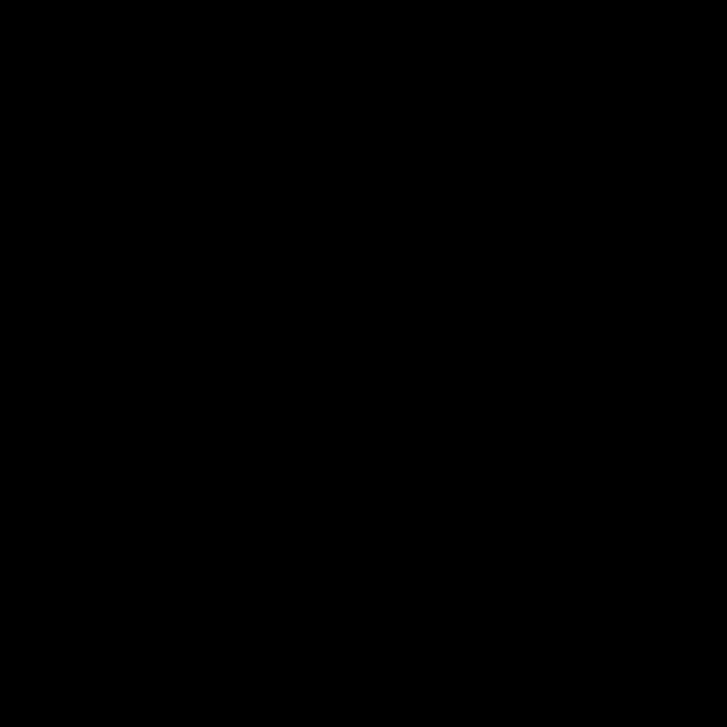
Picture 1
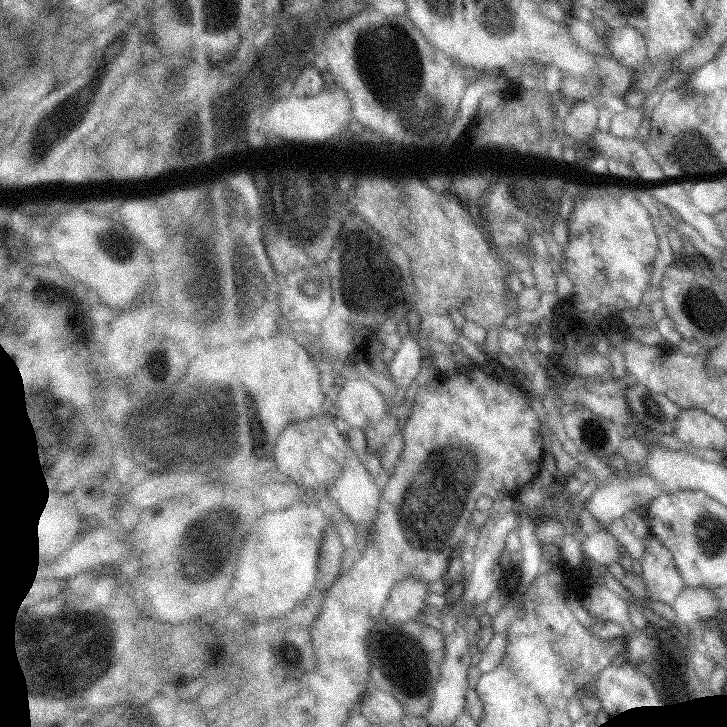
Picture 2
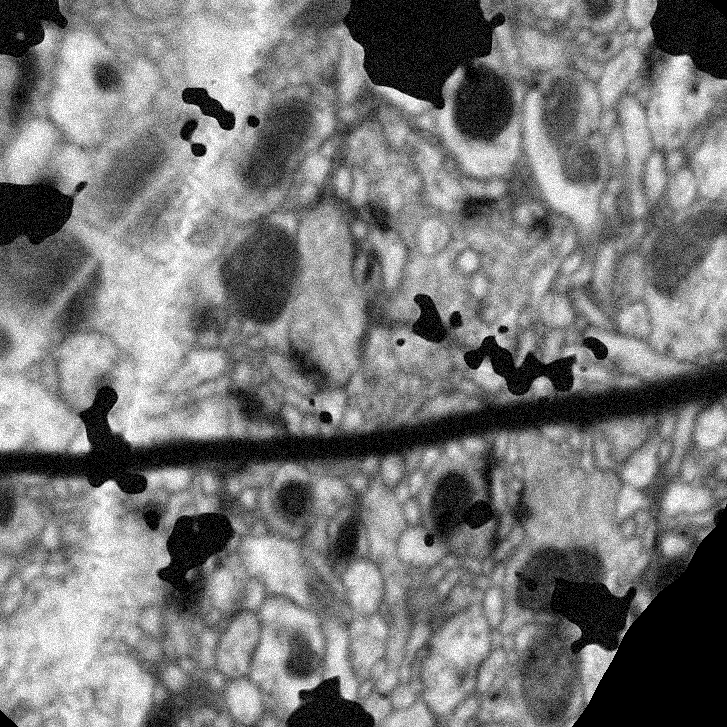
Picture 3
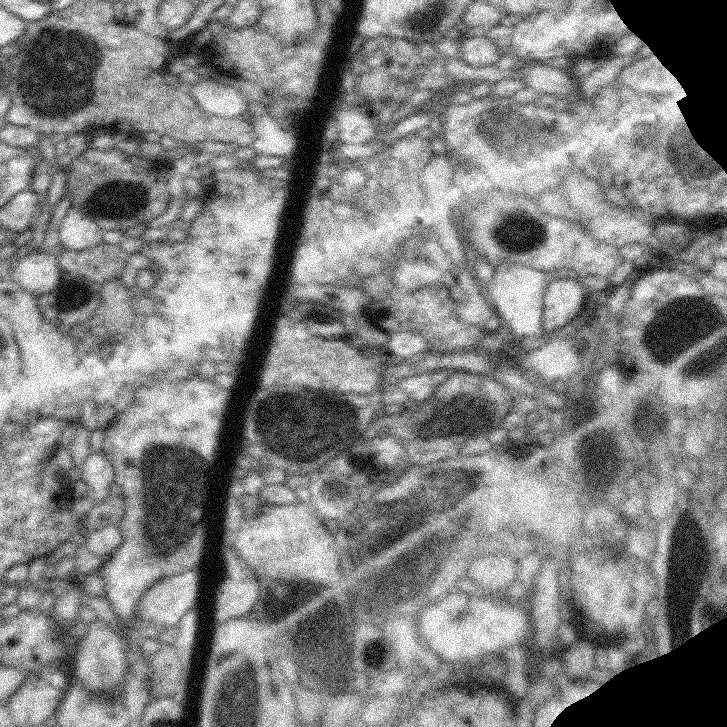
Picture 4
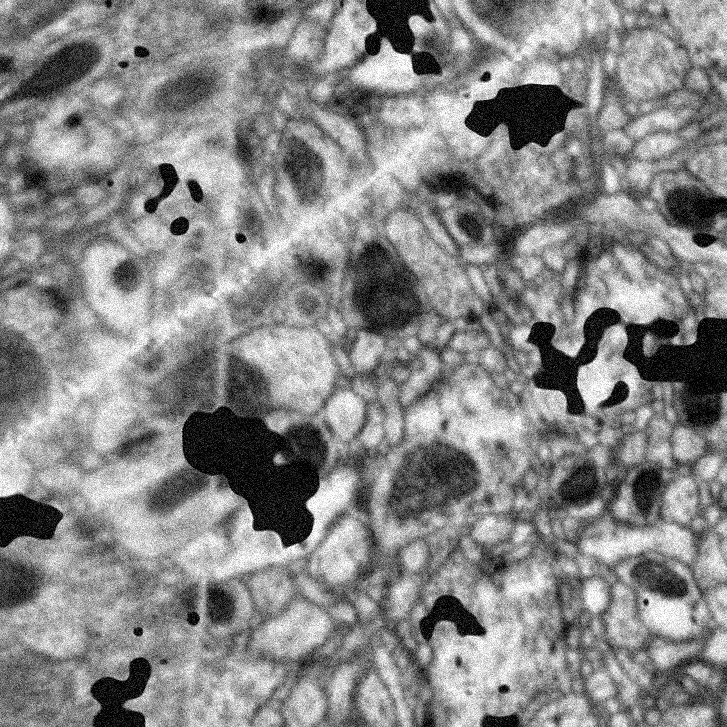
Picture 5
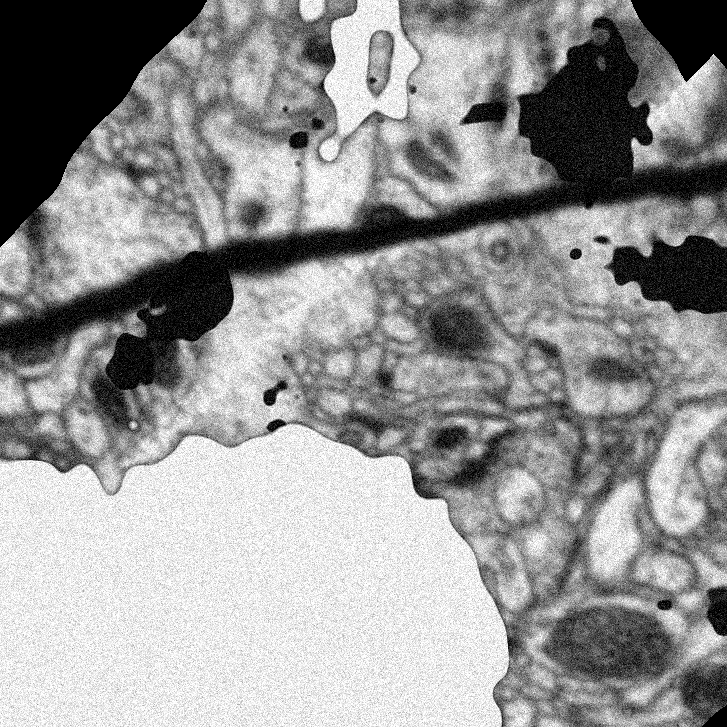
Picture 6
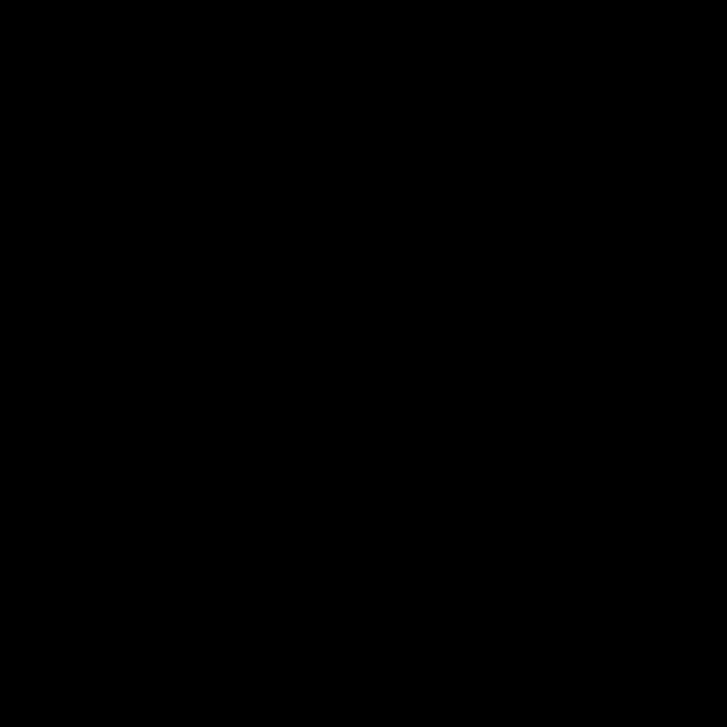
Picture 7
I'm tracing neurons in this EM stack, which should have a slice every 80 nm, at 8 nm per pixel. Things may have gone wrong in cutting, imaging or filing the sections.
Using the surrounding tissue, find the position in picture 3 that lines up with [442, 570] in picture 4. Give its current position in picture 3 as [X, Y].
[133, 141]

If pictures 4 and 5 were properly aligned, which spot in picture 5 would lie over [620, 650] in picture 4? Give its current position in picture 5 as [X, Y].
[21, 160]

